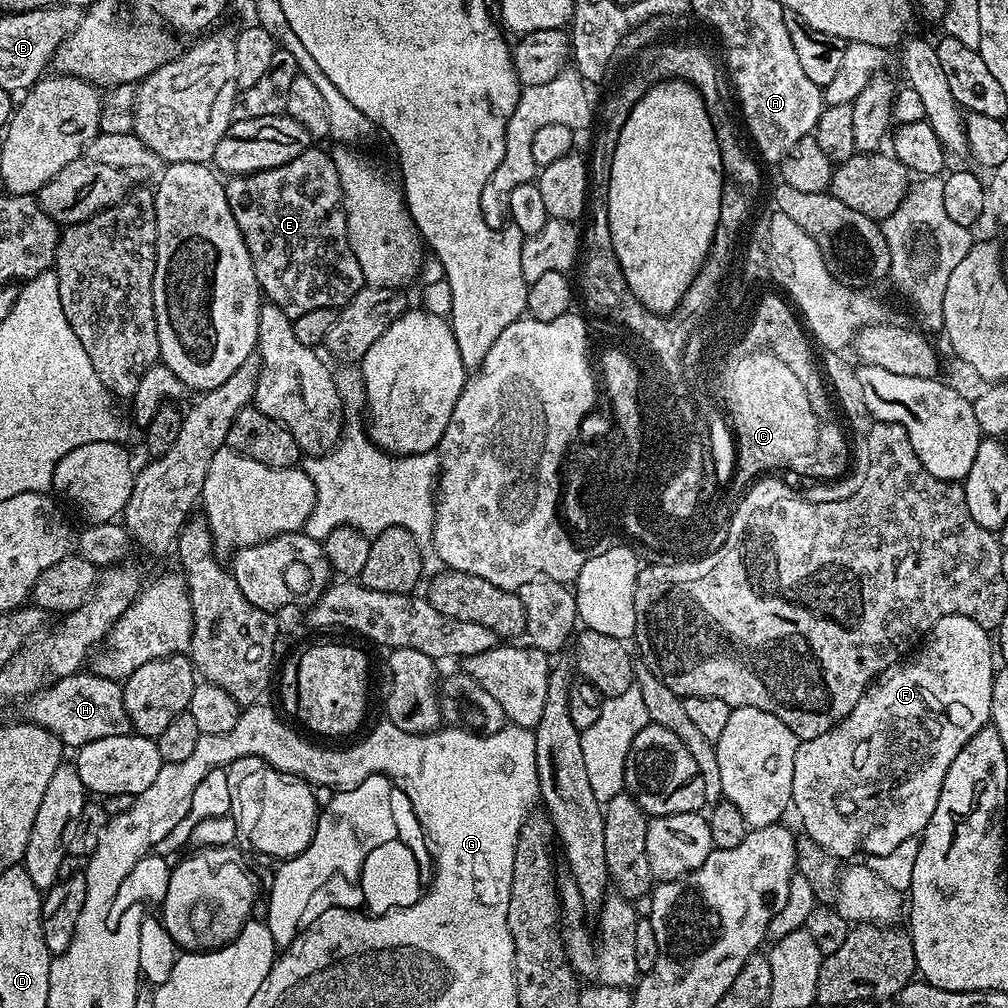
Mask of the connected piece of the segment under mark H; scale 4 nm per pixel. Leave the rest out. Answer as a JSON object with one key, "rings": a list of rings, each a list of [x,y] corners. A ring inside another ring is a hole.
{"rings":[[[81,670],[75,676],[67,676],[54,682],[54,686],[43,688],[41,692],[36,693],[28,706],[27,719],[53,732],[72,750],[77,750],[98,738],[127,735],[132,732],[121,685],[110,678],[97,676],[91,670]]]}

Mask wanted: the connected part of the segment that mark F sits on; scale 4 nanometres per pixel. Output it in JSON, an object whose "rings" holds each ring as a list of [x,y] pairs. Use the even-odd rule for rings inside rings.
{"rings":[[[944,616],[934,625],[927,636],[924,637],[922,643],[915,649],[914,654],[900,661],[899,664],[890,666],[884,672],[873,680],[871,686],[862,694],[862,698],[858,698],[858,706],[854,706],[854,710],[850,710],[850,714],[846,718],[842,718],[842,722],[835,724],[830,730],[826,730],[826,734],[818,734],[818,738],[810,738],[809,740],[799,741],[796,745],[796,753],[794,754],[794,786],[792,787],[791,807],[800,811],[800,820],[805,824],[806,834],[810,838],[814,838],[814,842],[824,844],[826,850],[830,850],[833,854],[841,854],[840,852],[865,852],[865,857],[877,856],[881,853],[890,852],[896,848],[896,844],[904,842],[911,836],[919,837],[924,827],[928,824],[930,814],[934,814],[934,806],[936,805],[936,796],[942,794],[942,782],[944,781],[944,772],[950,770],[950,762],[954,762],[954,758],[958,758],[958,750],[962,750],[962,746],[966,746],[966,742],[970,738],[974,738],[974,734],[978,734],[978,730],[982,730],[992,719],[992,677],[994,675],[994,663],[992,664],[992,656],[994,660],[994,640],[990,637],[989,629],[978,626],[978,622],[974,622],[974,618],[966,618],[965,616]]]}

